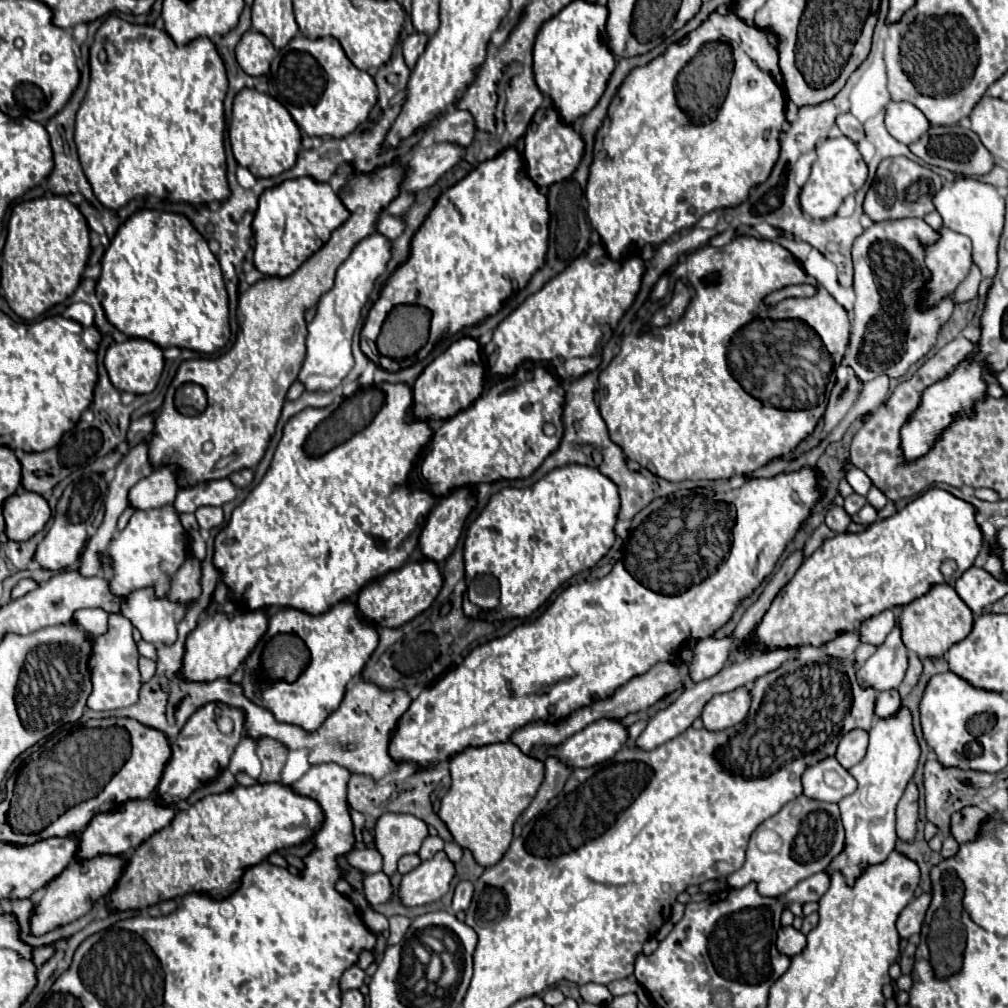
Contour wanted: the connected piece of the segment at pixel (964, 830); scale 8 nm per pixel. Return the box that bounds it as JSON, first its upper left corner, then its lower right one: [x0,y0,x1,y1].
[952,807,990,843]

